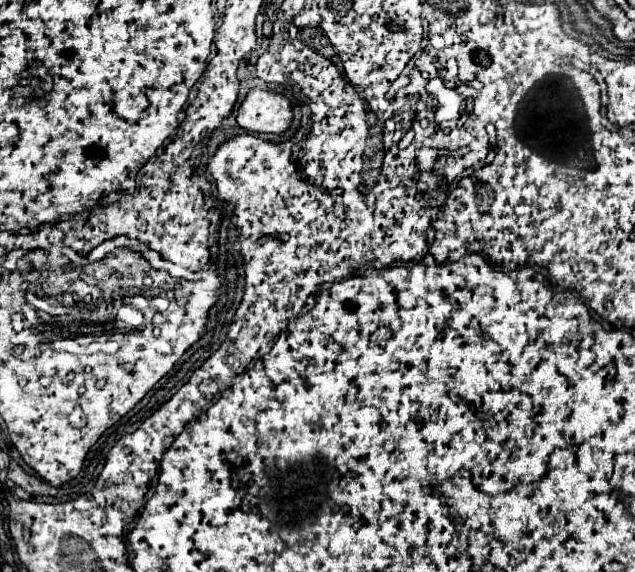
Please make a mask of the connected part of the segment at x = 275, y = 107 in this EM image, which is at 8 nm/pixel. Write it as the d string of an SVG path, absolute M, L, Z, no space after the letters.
M253 88L239 106L237 124L247 132L285 134L293 122L293 104L287 96Z

